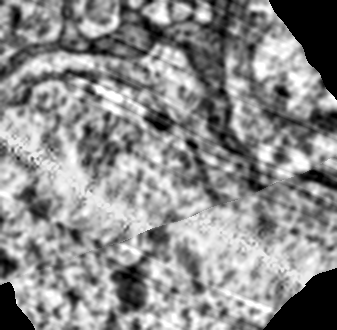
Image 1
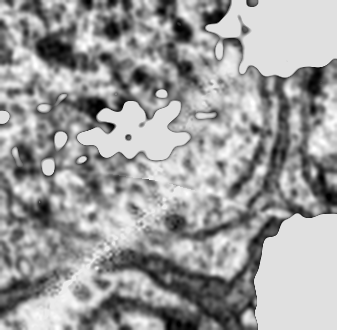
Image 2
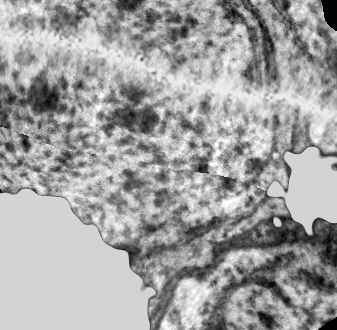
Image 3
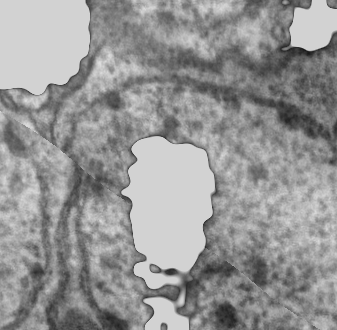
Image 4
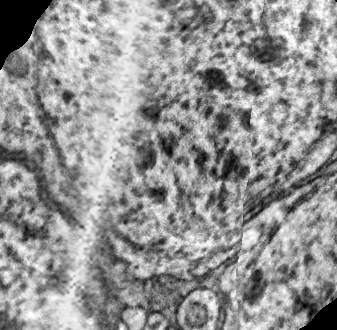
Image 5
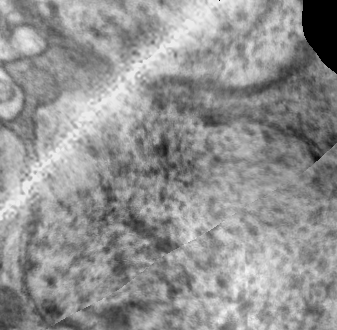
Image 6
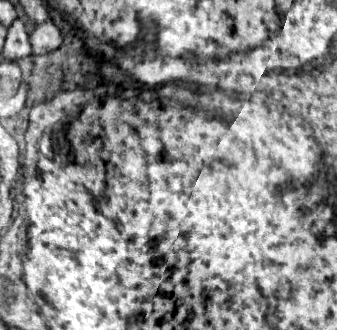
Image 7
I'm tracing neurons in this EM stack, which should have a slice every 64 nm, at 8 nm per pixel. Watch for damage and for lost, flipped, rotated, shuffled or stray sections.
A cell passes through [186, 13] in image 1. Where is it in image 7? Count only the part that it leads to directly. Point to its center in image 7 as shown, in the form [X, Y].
[46, 39]

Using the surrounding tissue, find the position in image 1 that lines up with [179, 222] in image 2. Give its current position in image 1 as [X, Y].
[162, 121]

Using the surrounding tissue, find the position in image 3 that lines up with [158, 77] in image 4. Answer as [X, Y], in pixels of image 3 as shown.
[258, 207]

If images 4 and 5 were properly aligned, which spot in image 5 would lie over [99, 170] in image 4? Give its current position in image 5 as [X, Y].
[218, 214]

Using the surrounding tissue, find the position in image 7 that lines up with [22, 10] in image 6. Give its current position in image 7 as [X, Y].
[51, 3]

